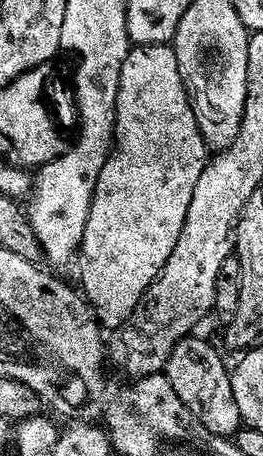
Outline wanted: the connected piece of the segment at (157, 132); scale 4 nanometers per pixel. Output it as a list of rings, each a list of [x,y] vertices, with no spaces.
[[[169,45],[164,46],[134,46],[131,49],[128,60],[124,64],[124,72],[120,76],[120,96],[118,97],[118,132],[116,145],[110,159],[106,161],[106,167],[98,188],[94,193],[94,203],[90,209],[88,228],[84,234],[80,251],[80,263],[82,262],[82,286],[85,297],[88,299],[99,323],[107,331],[114,332],[130,321],[137,306],[142,304],[146,293],[150,291],[150,285],[162,275],[163,268],[168,264],[176,244],[180,240],[180,232],[184,232],[184,224],[188,220],[188,208],[192,208],[192,196],[196,192],[196,184],[200,184],[200,176],[206,170],[208,161],[208,147],[204,136],[198,127],[198,118],[194,114],[194,104],[190,100],[190,94],[186,90],[184,80],[180,76],[180,64],[176,60],[173,49]]]

